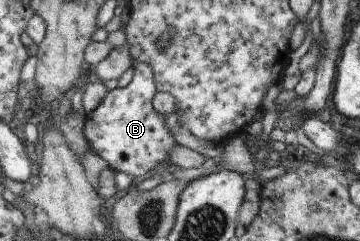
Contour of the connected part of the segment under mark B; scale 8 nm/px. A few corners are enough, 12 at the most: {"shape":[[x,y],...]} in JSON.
{"shape":[[157,80],[133,81],[87,118],[86,134],[117,172],[143,179],[171,165],[175,142],[153,107]]}

